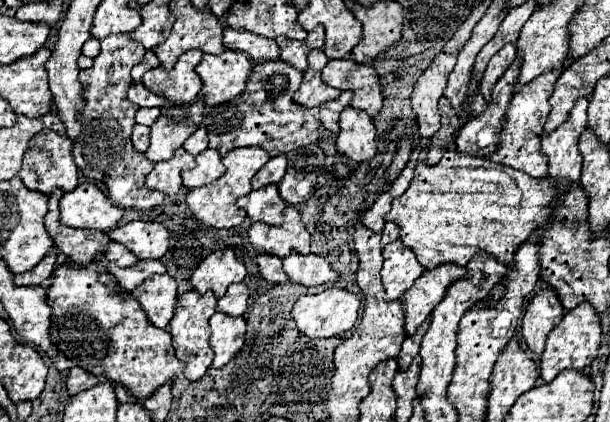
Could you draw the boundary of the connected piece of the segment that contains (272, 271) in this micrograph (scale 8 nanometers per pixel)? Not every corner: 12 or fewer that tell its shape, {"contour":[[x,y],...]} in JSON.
{"contour":[[260,254],[258,268],[264,280],[284,284],[290,280],[282,270],[282,260]]}

